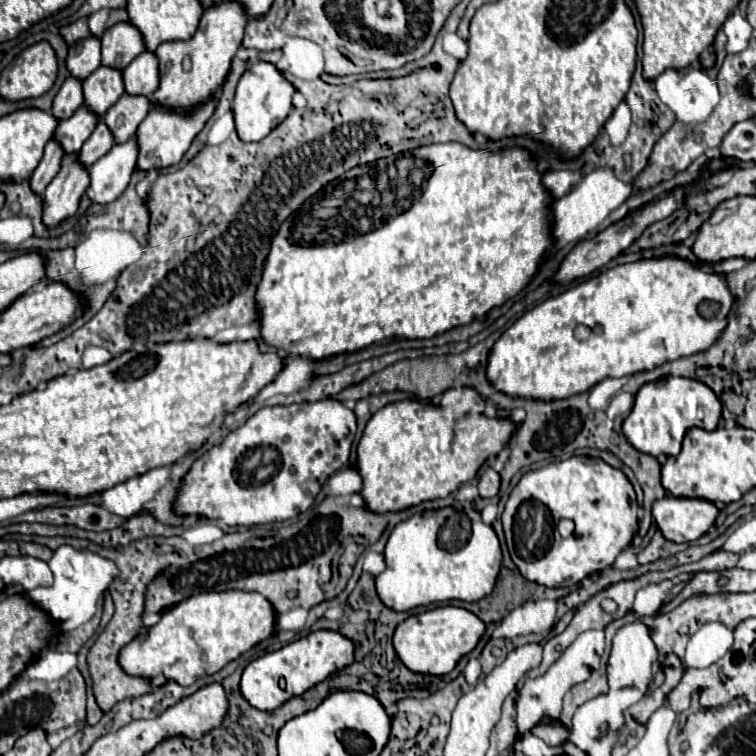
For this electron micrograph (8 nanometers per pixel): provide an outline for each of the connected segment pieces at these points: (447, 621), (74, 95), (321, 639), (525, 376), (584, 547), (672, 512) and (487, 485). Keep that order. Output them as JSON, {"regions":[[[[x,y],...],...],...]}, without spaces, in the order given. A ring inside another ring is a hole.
{"regions":[[[[435,607],[423,611],[419,615],[407,617],[403,623],[397,625],[393,635],[393,647],[413,673],[427,673],[427,675],[447,675],[453,671],[457,661],[475,649],[479,639],[485,633],[485,623],[463,607]]],[[[67,77],[59,93],[55,95],[51,113],[57,119],[69,119],[81,105],[83,105],[81,103],[81,83],[77,83],[77,79]]],[[[319,629],[319,631],[309,633],[307,637],[301,637],[293,643],[281,647],[279,651],[267,653],[267,655],[251,661],[243,671],[239,689],[241,689],[241,695],[245,697],[245,701],[249,705],[253,705],[255,709],[275,711],[291,697],[305,693],[313,685],[327,679],[331,673],[335,673],[351,663],[353,663],[353,643],[337,631]]],[[[675,255],[623,263],[545,299],[519,317],[493,345],[487,363],[487,377],[495,389],[513,397],[535,397],[543,401],[565,399],[587,391],[591,385],[607,377],[625,377],[637,371],[649,371],[667,361],[707,351],[727,327],[731,307],[733,291],[729,291],[723,273],[703,271],[699,265]],[[579,325],[589,327],[591,335],[587,339],[575,337]]],[[[571,457],[567,461],[529,471],[519,479],[505,505],[501,521],[509,555],[527,581],[545,587],[571,587],[591,573],[603,571],[625,547],[629,547],[637,533],[637,499],[633,485],[619,469],[607,465],[603,459]],[[563,517],[575,523],[575,531],[567,539],[563,539],[557,531],[557,521]]],[[[663,497],[653,505],[653,519],[665,539],[691,543],[713,525],[719,509],[705,499]]],[[[491,467],[481,475],[481,479],[479,479],[479,495],[481,497],[495,497],[497,493],[499,493],[499,483],[501,483],[501,479],[499,479],[499,473],[497,471],[493,471]]]]}

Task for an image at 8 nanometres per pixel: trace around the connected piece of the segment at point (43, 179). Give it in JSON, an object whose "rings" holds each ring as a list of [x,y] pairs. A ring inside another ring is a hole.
{"rings":[[[53,139],[45,145],[45,155],[39,161],[37,169],[31,175],[31,189],[35,193],[43,193],[45,187],[51,183],[51,179],[57,175],[59,167],[61,167],[61,159],[63,159],[65,151],[61,151],[61,147],[57,147],[57,143],[53,143]]]}

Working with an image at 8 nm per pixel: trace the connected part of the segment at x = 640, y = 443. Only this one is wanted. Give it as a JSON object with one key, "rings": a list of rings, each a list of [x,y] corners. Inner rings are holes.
{"rings":[[[663,377],[659,381],[643,385],[635,395],[635,405],[623,423],[623,435],[641,453],[647,455],[677,455],[681,451],[687,429],[701,427],[715,431],[721,421],[723,403],[719,397],[701,381],[687,377]]]}

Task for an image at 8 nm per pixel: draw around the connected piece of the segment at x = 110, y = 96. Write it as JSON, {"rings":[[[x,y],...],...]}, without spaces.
{"rings":[[[101,65],[97,71],[93,71],[93,75],[89,75],[89,79],[85,79],[83,93],[85,105],[103,117],[105,111],[125,93],[121,71]]]}

